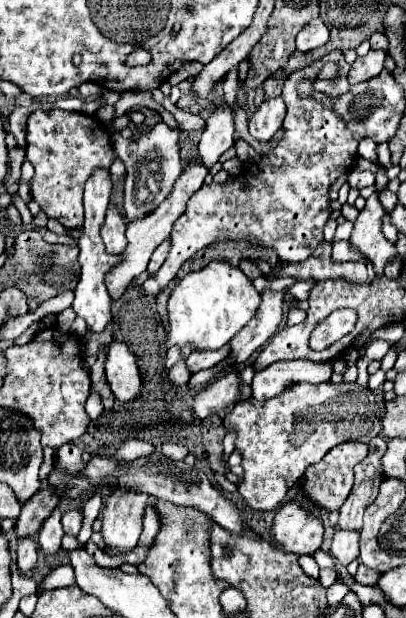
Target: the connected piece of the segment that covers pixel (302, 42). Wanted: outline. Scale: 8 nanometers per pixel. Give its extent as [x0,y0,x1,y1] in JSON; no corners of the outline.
[296,19,330,51]

